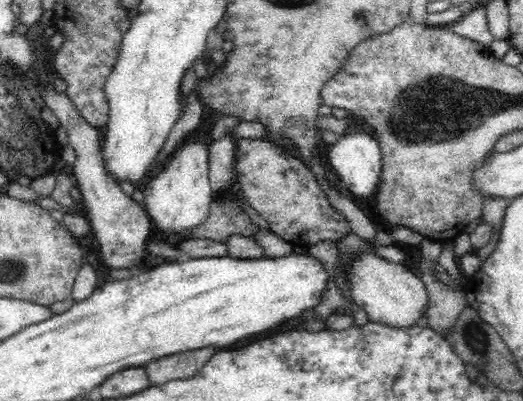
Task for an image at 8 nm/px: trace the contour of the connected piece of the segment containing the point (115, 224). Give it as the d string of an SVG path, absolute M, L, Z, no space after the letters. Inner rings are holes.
M50 83L46 85L48 87L44 87L40 93L46 105L58 117L60 125L68 132L68 140L78 155L72 166L73 176L76 177L77 188L82 193L81 207L86 207L83 214L89 221L90 231L98 240L102 263L110 269L128 269L136 272L144 261L144 247L151 229L151 218L147 216L146 209L142 209L133 199L128 199L122 193L119 181L116 181L110 169L107 169L102 152L103 130L90 125L79 114L66 91L60 95L54 89L50 89Z

